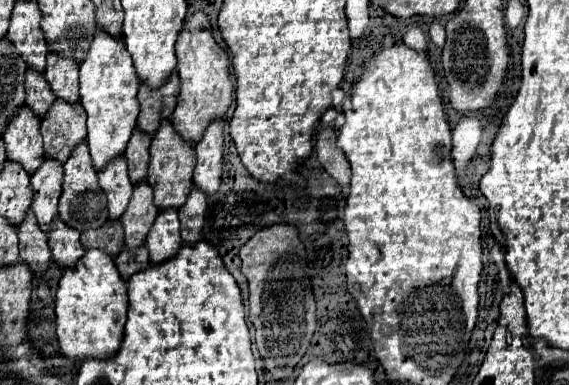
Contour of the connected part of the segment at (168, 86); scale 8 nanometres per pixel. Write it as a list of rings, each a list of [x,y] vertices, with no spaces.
[[[172,73],[164,85],[160,87],[148,87],[146,83],[140,83],[138,89],[138,101],[140,101],[140,115],[138,115],[138,127],[150,135],[156,133],[162,119],[170,117],[176,107],[176,95],[180,89],[178,75]]]

